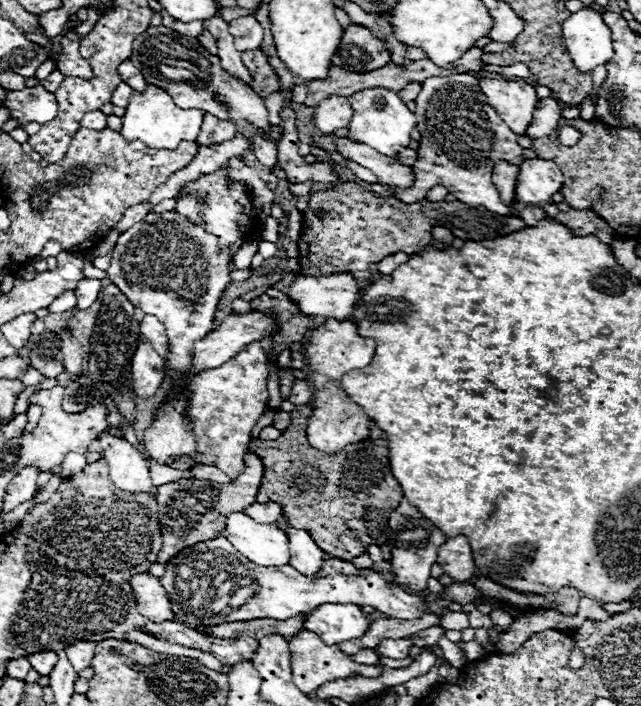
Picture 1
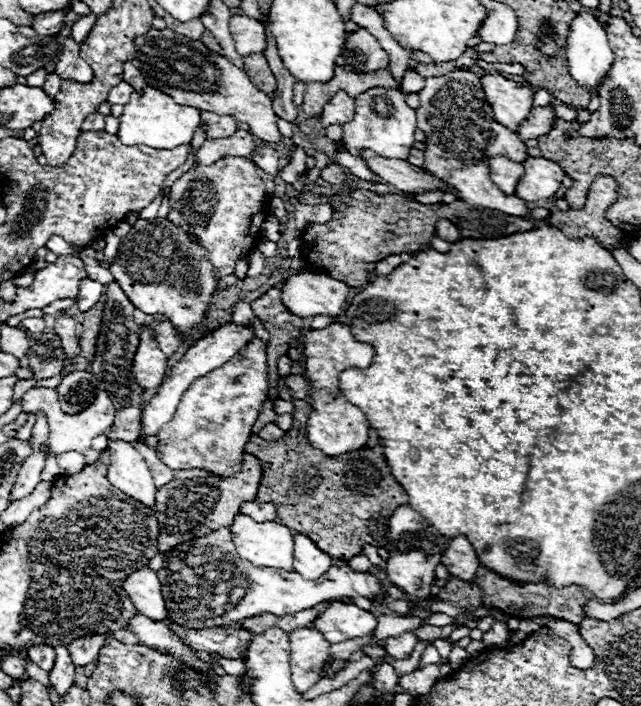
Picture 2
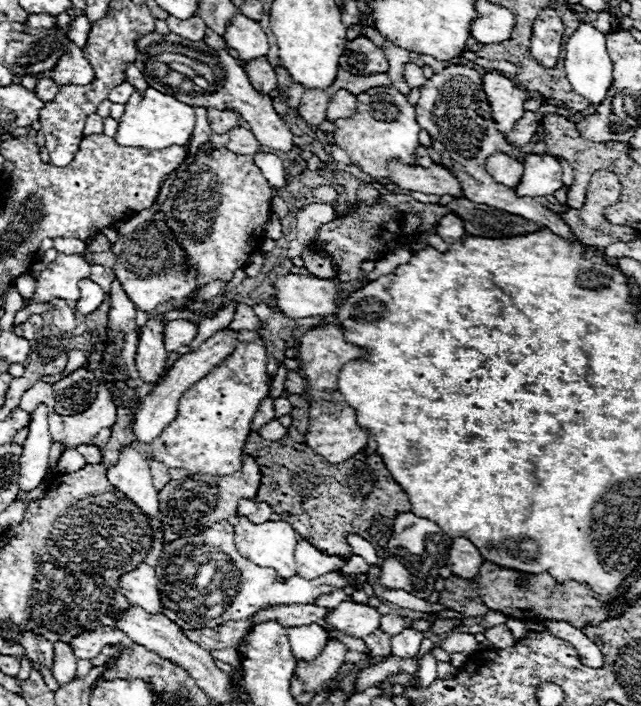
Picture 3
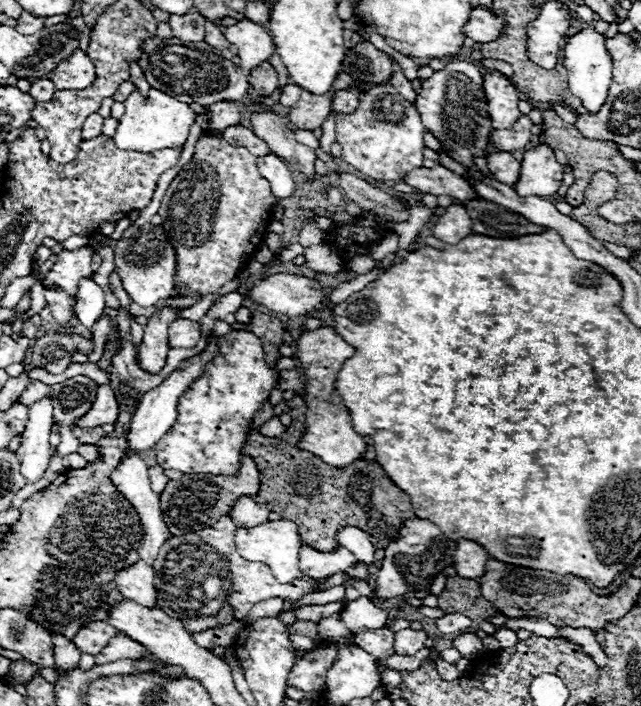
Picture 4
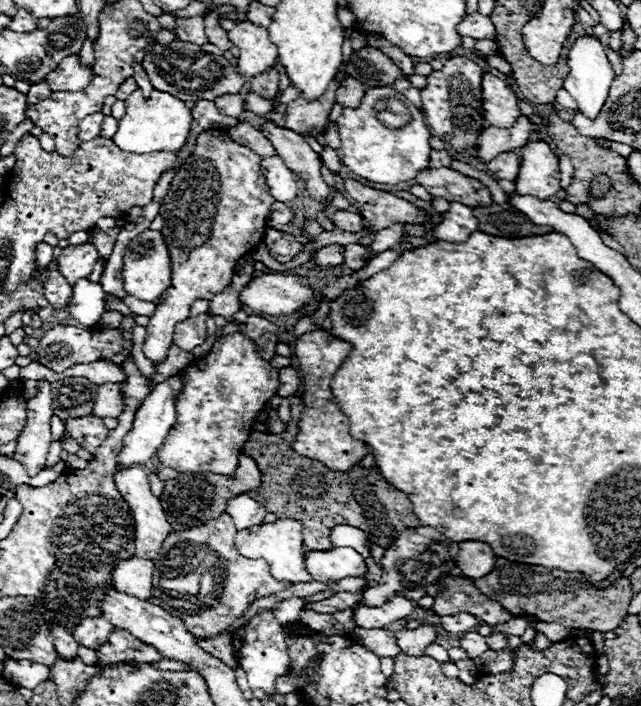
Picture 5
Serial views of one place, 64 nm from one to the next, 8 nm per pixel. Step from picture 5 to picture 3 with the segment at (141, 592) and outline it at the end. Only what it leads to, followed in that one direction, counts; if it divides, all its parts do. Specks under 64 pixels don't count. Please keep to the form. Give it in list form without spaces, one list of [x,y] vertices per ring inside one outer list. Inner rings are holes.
[[[138,564],[138,568],[126,572],[120,580],[118,580],[122,594],[128,598],[130,604],[136,604],[140,608],[144,608],[146,612],[154,614],[154,612],[162,612],[162,604],[160,604],[160,592],[158,592],[158,578],[152,566],[148,564]]]

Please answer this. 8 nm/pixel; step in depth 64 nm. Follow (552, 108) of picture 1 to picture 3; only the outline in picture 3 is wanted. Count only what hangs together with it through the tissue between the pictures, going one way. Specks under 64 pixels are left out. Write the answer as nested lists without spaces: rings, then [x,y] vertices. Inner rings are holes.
[[[526,112],[526,116],[522,116],[522,120],[518,120],[518,124],[510,132],[506,132],[506,140],[512,146],[520,146],[522,148],[532,140],[536,130],[538,130],[538,122],[536,122],[534,112]]]

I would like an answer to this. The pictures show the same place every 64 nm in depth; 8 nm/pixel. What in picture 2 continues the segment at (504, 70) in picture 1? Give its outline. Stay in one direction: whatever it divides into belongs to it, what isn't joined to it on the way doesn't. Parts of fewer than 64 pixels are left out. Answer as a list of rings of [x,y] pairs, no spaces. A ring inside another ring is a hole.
[[[478,60],[478,66],[484,70],[496,70],[500,74],[514,74],[514,76],[520,76],[524,72],[522,64],[488,64],[484,60]]]

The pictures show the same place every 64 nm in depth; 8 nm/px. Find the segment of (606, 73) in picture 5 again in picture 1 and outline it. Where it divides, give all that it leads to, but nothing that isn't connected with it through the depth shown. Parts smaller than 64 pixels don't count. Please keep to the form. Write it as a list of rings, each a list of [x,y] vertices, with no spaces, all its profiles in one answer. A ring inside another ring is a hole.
[[[590,8],[574,12],[562,24],[566,52],[580,72],[592,72],[600,64],[608,64],[612,52],[610,28],[602,22],[602,14]]]

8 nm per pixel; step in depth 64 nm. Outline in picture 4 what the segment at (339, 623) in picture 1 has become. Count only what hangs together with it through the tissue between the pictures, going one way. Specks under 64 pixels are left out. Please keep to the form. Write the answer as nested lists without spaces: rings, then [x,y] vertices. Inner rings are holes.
[[[362,596],[344,608],[344,612],[340,614],[340,620],[346,624],[346,628],[352,634],[358,634],[358,632],[386,626],[388,610],[374,606],[368,598]]]

